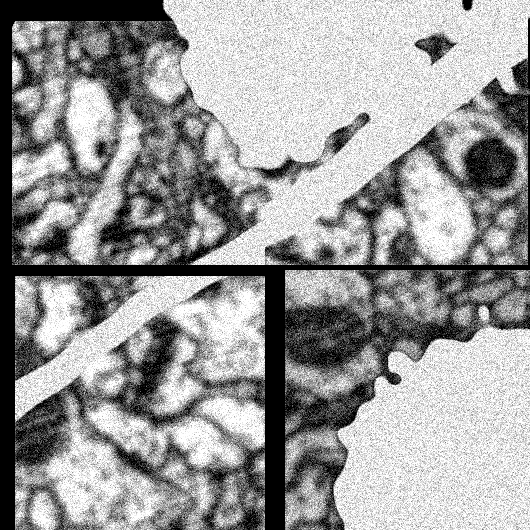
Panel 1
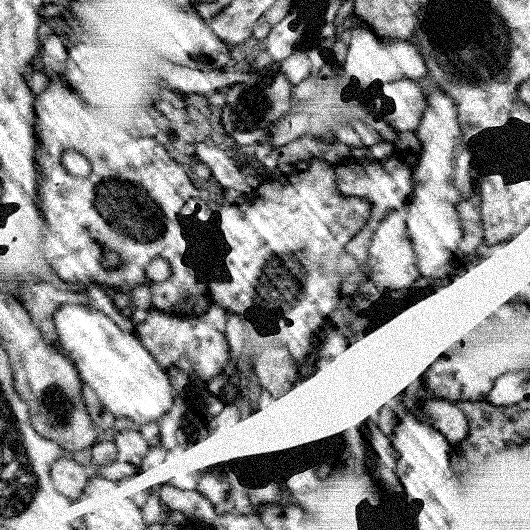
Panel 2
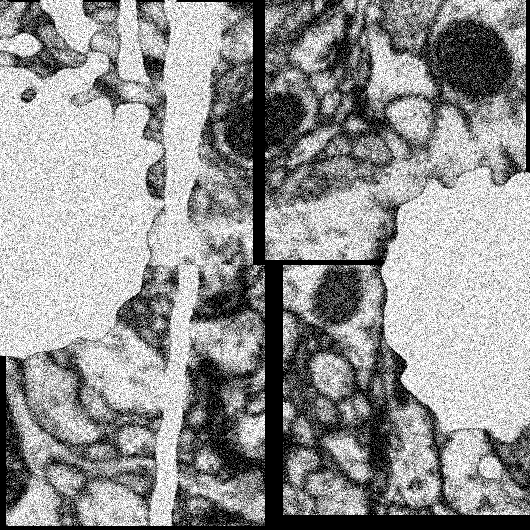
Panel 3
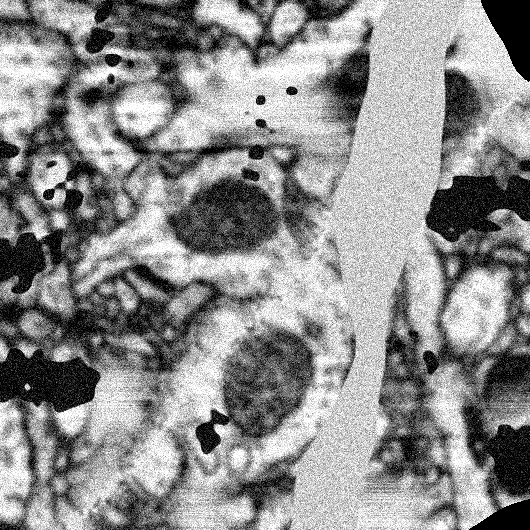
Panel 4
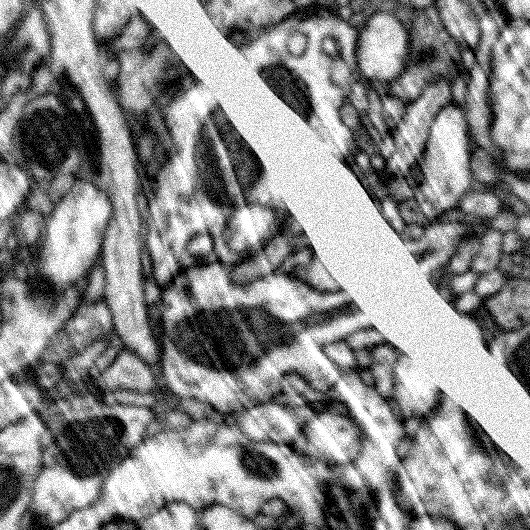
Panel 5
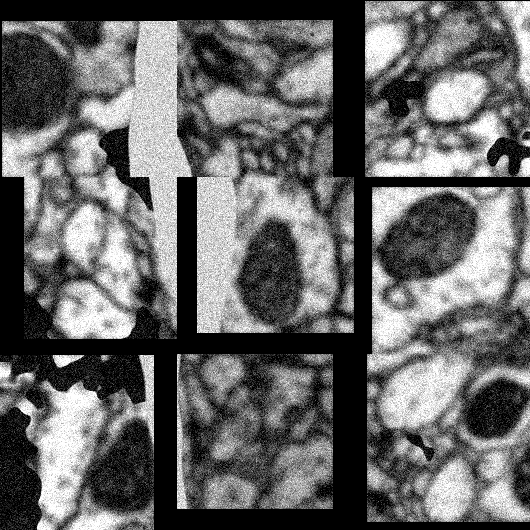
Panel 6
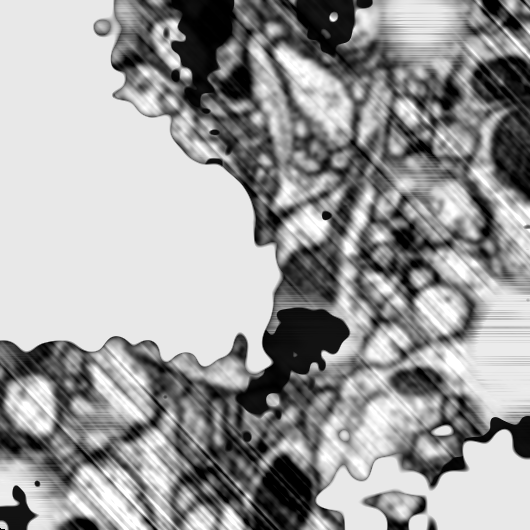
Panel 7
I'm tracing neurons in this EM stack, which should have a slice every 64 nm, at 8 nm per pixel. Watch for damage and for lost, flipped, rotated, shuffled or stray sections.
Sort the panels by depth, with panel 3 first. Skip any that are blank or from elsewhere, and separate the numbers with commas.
3, 2, 1, 6, 4, 5, 7

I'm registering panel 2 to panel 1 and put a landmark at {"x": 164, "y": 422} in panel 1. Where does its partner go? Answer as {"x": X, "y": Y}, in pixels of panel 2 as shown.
{"x": 428, "y": 187}

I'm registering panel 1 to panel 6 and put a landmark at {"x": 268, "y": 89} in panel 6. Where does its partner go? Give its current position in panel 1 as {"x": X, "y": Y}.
{"x": 85, "y": 197}

